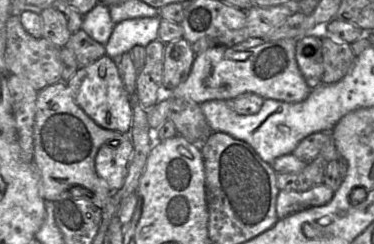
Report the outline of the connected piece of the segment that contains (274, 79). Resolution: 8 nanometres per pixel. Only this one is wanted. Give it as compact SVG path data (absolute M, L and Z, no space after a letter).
M249 38L239 45L216 46L195 56L188 78L172 91L165 91L160 100L148 110L148 124L157 130L168 120L173 98L187 98L197 104L208 100L229 100L253 93L264 99L299 103L312 89L302 76L295 58L297 38L263 42Z

